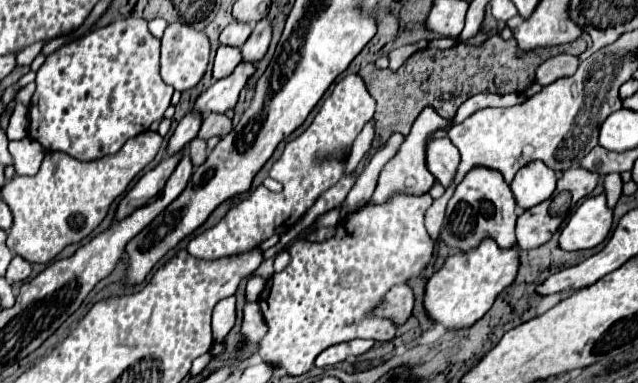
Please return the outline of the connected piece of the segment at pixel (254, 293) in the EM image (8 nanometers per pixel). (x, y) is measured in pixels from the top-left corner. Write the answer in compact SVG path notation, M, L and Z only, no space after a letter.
M259 277L249 279L249 283L247 283L247 301L257 301L261 291L263 291L263 287L265 287L263 279L259 279Z

